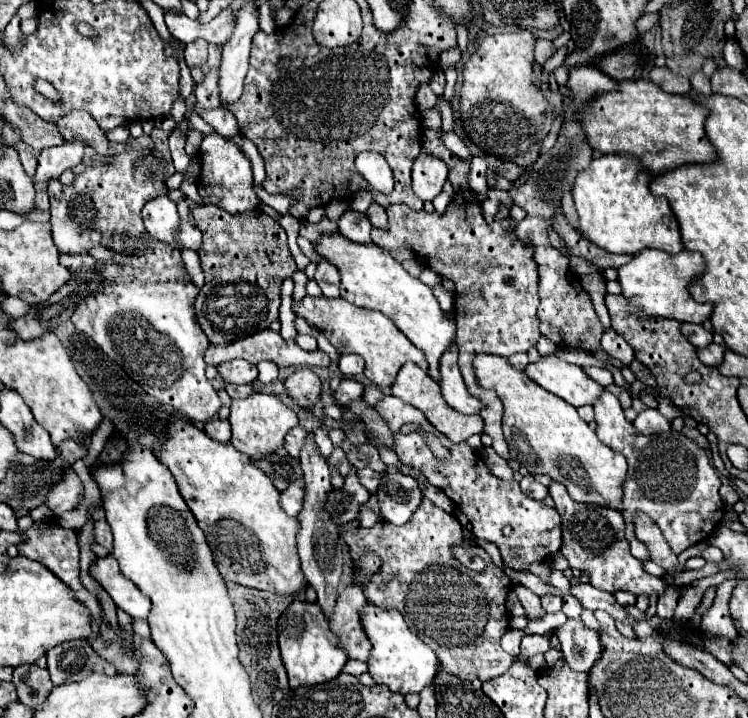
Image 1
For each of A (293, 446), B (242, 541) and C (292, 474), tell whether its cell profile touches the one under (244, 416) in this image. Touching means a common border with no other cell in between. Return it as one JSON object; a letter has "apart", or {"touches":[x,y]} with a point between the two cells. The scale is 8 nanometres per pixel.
{"A":{"touches":[287,433]},"B":{"touches":[239,450]},"C":{"touches":[263,456]}}

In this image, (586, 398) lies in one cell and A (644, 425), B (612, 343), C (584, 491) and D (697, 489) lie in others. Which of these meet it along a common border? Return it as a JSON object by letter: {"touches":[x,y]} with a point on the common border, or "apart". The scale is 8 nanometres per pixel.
{"A":"apart","B":"apart","C":{"touches":[549,390]},"D":{"touches":[597,397]}}

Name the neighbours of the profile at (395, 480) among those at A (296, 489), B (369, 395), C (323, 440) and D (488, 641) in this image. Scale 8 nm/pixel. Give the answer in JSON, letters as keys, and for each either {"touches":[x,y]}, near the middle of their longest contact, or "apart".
{"A":"apart","B":"apart","C":"apart","D":{"touches":[409,519]}}

